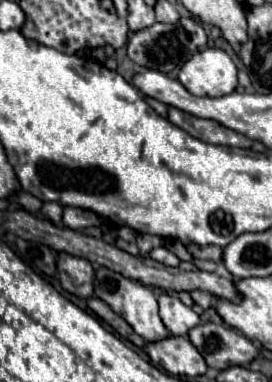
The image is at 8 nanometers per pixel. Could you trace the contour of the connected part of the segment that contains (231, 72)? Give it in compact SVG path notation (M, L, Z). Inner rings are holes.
M207 48L181 66L179 82L195 96L225 96L237 86L237 68L227 52Z

